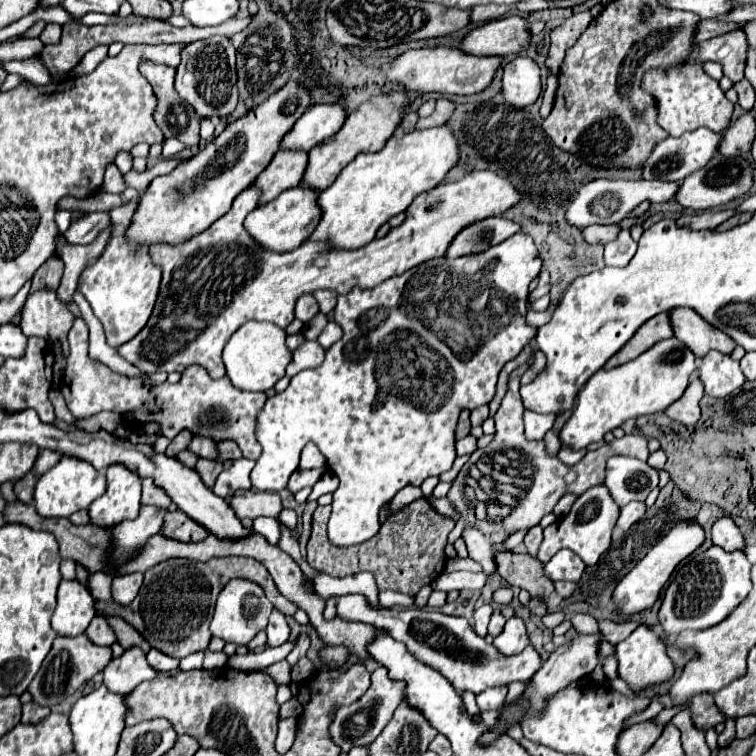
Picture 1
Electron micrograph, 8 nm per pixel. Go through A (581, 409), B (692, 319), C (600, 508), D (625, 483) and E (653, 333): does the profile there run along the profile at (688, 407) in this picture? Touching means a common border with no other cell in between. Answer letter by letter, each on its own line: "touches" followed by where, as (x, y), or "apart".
A: touches (683, 393)
B: apart
C: apart
D: apart
E: apart

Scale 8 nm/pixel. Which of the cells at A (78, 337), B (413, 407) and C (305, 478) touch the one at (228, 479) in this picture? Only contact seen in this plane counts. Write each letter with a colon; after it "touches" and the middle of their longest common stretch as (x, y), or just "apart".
A: touches (248, 458)
B: touches (250, 476)
C: apart

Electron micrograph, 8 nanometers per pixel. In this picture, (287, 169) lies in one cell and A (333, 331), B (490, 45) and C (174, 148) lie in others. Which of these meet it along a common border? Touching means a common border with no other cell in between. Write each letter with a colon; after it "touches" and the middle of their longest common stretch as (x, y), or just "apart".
A: apart
B: apart
C: apart

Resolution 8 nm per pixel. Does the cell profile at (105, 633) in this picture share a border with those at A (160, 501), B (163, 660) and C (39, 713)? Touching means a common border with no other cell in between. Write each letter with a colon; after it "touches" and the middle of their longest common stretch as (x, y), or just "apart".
A: apart
B: apart
C: apart

